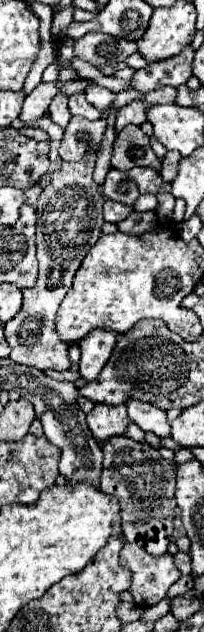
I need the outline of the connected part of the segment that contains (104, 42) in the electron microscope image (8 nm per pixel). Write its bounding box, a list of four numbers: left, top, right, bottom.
[74,32,136,68]

